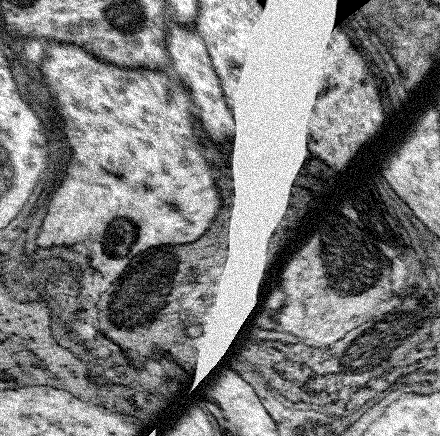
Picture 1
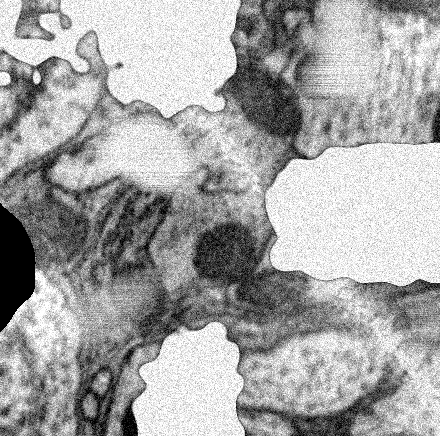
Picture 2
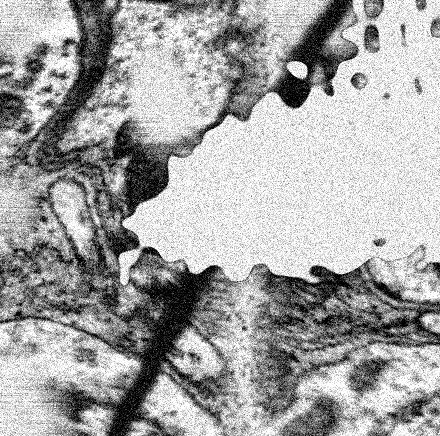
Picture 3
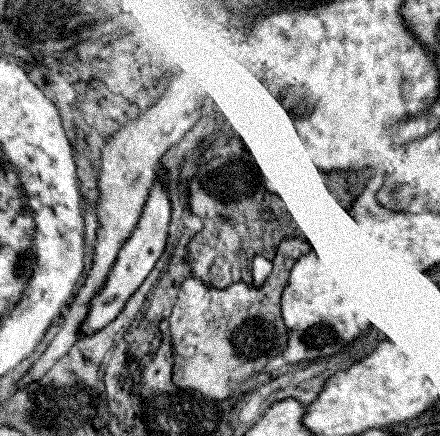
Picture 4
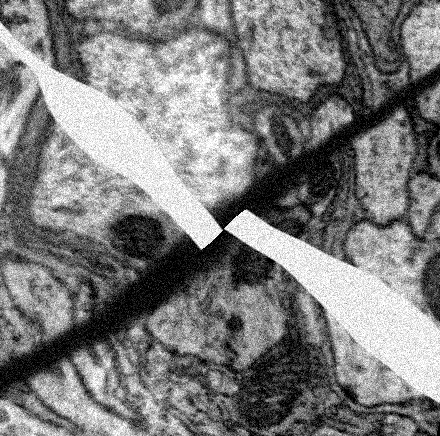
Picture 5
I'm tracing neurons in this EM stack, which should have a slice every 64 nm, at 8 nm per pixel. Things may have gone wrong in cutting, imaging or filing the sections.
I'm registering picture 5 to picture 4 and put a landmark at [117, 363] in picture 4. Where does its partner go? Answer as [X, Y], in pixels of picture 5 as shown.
[198, 421]

